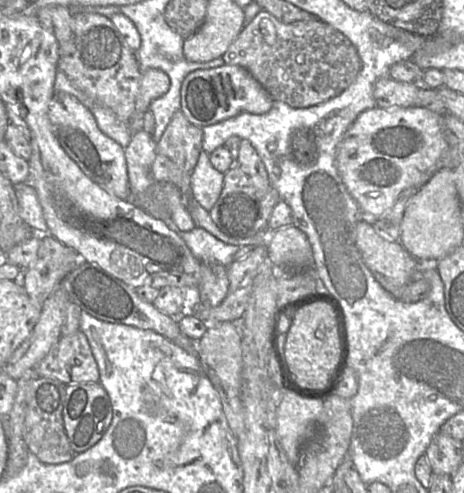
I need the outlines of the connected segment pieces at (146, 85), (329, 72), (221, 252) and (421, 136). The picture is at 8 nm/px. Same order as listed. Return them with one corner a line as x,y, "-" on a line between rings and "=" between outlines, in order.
152,68
142,73
135,109
128,122
132,133
142,130
143,117
151,102
164,95
169,87
169,76
162,70
=
263,9
243,27
223,54
223,61
246,69
274,101
284,102
292,108
313,107
340,95
355,81
362,68
355,46
329,24
319,19
283,23
=
195,227
190,231
180,231
180,235
201,262
228,267
235,260
234,255
239,247
219,240
203,228
=
423,107
363,111
348,128
336,151
336,167
350,195
365,214
364,219
376,219
387,212
406,188
424,184
434,174
434,165
447,149
442,131
443,115

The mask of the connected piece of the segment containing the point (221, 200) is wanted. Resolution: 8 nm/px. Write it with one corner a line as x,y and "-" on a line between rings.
237,164
224,175
222,191
209,213
217,227
227,236
244,240
268,228
272,210
280,197
271,186
257,186

